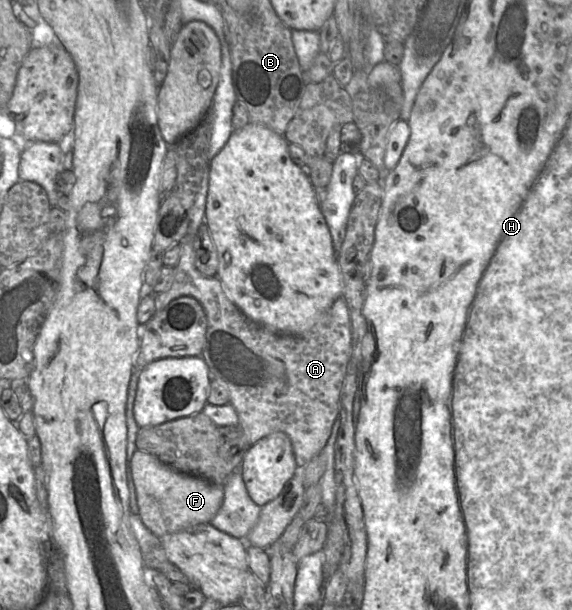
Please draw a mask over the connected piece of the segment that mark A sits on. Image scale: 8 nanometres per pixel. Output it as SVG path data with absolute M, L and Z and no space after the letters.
M187 235L181 242L181 256L180 260L175 267L175 277L172 286L169 290L162 293L155 294L155 308L156 311L163 310L172 300L181 296L191 296L198 300L203 306L206 316L207 316L207 331L206 331L206 342L202 351L202 358L206 362L211 379L220 380L227 388L229 393L230 405L234 407L237 412L239 425L244 430L247 440L250 445L254 445L259 440L270 435L274 432L283 432L291 440L293 453L295 461L298 468L304 468L309 461L316 455L320 454L324 449L329 436L332 431L332 426L337 417L339 417L339 401L340 393L343 385L345 375L348 371L349 365L353 360L353 348L352 348L352 338L351 338L351 320L348 305L345 299L340 296L338 297L332 305L326 310L318 321L307 331L301 334L285 334L274 331L267 328L259 323L252 321L248 316L246 316L227 296L224 286L217 276L208 277L203 275L195 266L195 252L194 252L194 239L195 235Z

